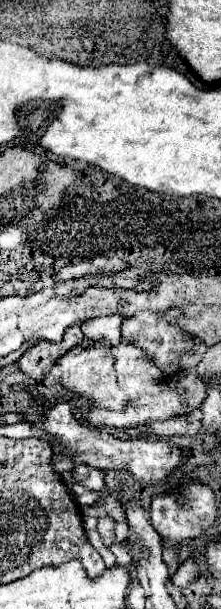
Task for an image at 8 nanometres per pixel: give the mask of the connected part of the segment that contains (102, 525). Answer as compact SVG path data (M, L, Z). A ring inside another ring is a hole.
M103 516L97 522L97 532L99 532L99 536L101 536L105 546L113 544L113 526L115 526L115 520L109 518L109 516Z

